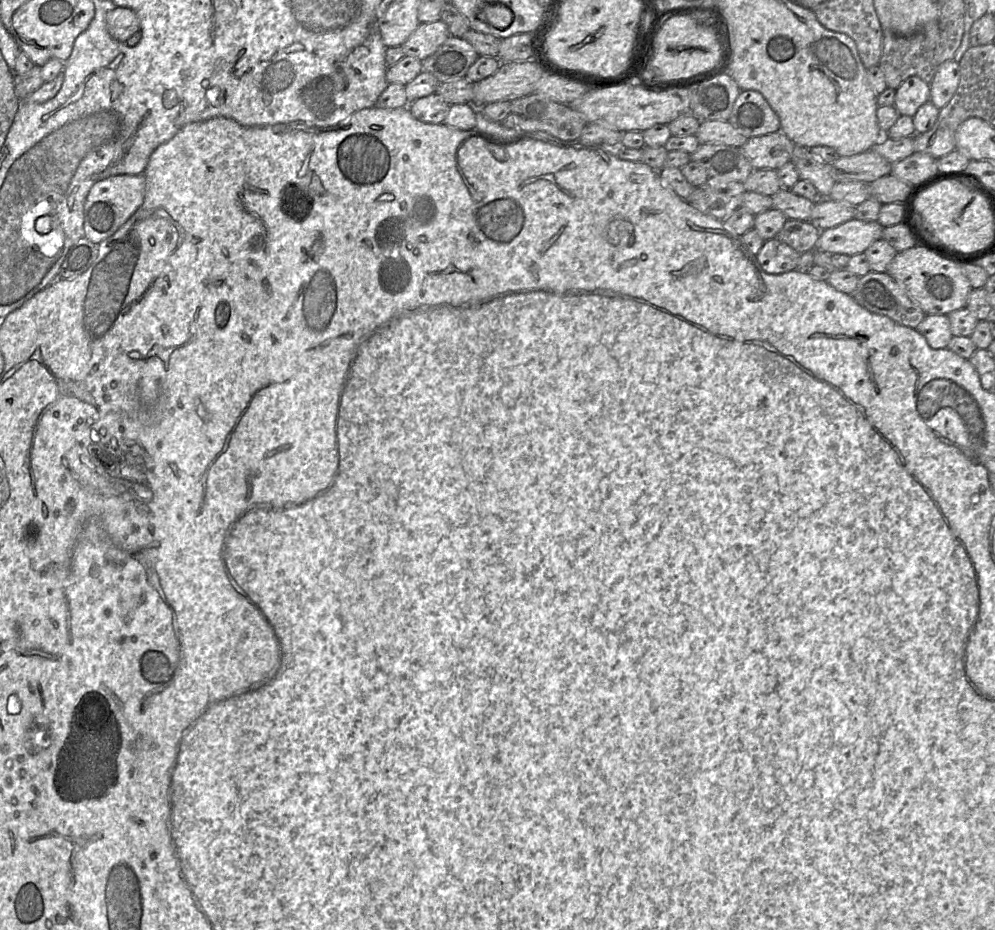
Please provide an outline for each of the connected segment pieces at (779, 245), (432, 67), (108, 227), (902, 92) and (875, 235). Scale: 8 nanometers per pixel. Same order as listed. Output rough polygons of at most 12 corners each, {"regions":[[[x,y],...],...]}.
{"regions":[[[776,238],[755,256],[768,274],[795,270],[800,253]],[[450,35],[421,61],[439,82],[464,79],[479,56]],[[142,175],[94,184],[84,204],[85,237],[114,234],[142,205]],[[908,77],[895,91],[894,107],[913,117],[930,101],[929,84]],[[877,221],[821,230],[816,249],[848,256],[882,239]]]}

